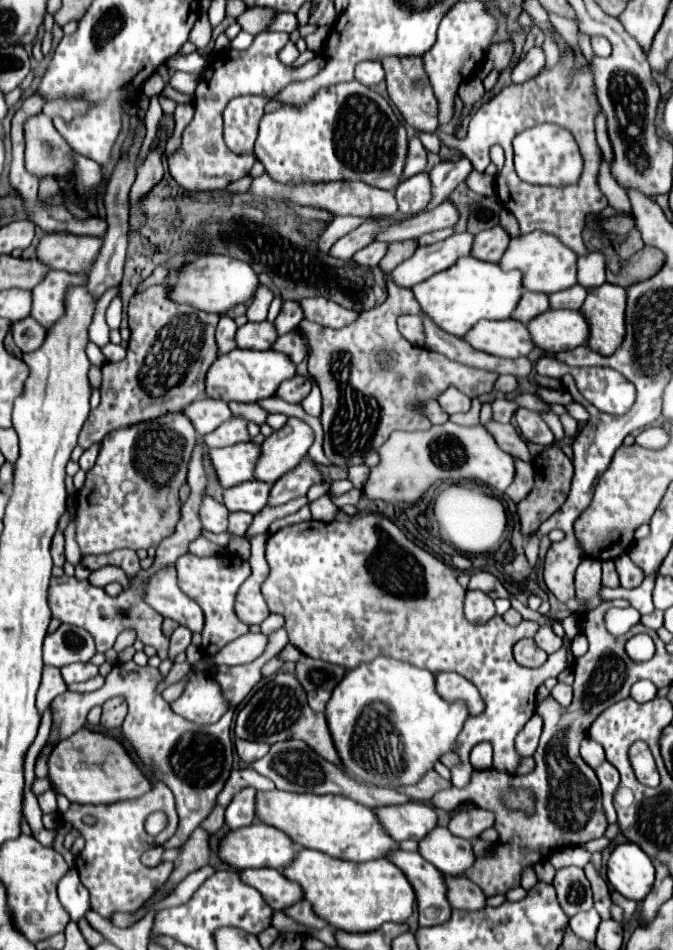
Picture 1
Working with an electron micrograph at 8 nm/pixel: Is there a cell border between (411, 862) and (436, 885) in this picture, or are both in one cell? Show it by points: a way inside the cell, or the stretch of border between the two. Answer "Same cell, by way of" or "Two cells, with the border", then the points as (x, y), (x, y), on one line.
Same cell, by way of (421, 873)

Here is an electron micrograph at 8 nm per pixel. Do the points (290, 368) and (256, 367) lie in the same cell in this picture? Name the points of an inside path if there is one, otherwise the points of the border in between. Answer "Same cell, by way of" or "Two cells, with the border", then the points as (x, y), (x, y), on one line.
Same cell, by way of (273, 363)

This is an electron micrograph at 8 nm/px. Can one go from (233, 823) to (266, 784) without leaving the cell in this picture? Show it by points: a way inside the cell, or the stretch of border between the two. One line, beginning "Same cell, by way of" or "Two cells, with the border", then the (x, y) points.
Two cells, with the border (225, 808), (228, 807), (228, 805), (232, 802), (232, 799), (245, 788), (252, 788), (255, 789), (257, 792)

